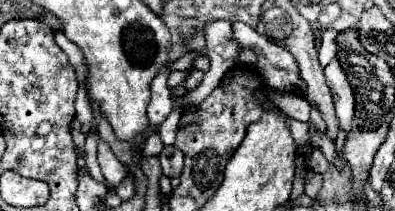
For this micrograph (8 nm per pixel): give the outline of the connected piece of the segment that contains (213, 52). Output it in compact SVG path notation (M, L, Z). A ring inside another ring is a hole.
M212 21L206 25L206 55L212 67L206 73L204 81L192 93L186 93L182 107L194 103L194 97L200 97L200 101L204 101L204 97L220 85L220 79L224 77L224 73L238 65L240 45L232 35L232 23Z

